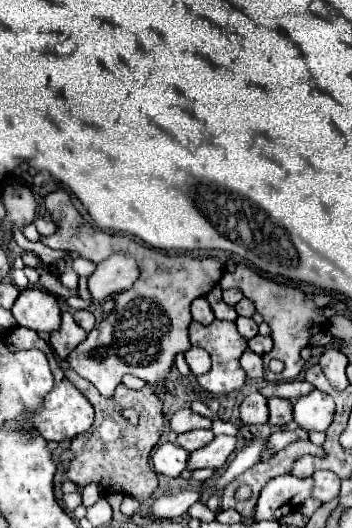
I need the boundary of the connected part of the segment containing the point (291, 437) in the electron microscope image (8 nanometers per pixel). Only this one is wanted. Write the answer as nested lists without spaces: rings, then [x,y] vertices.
[[[278,430],[278,432],[272,432],[272,434],[268,436],[266,450],[262,452],[260,460],[262,460],[262,462],[270,460],[278,450],[286,448],[286,444],[294,442],[296,438],[306,438],[306,432],[302,432],[302,430],[294,430],[294,432],[290,432],[290,430]]]

